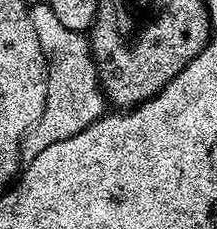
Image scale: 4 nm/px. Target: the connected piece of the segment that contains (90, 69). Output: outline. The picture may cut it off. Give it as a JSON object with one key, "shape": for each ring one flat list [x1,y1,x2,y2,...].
{"shape":[[60,28,59,36,61,54,52,49,47,54,49,83,45,111,31,131,31,142,33,138,34,147,37,148,50,146,83,132,83,128,87,128,107,110,107,100,99,81,97,64,93,61,93,52,89,49,88,37,82,31,71,28]]}

